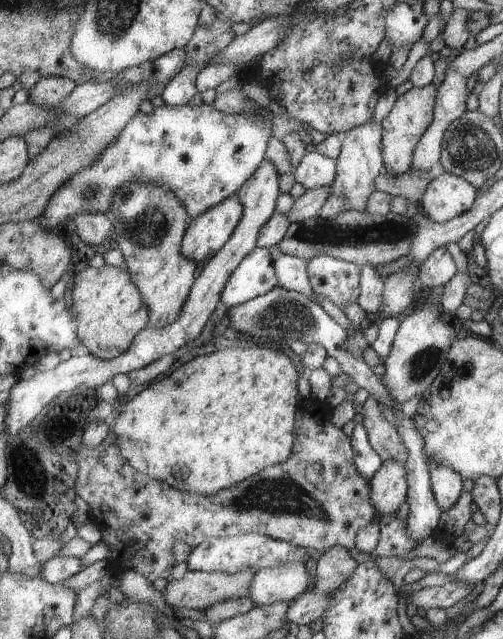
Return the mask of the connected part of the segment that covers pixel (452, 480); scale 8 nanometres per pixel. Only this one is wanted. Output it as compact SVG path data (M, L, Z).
M431 461L429 464L430 486L442 512L449 512L450 509L461 498L462 474L457 474L451 468Z

